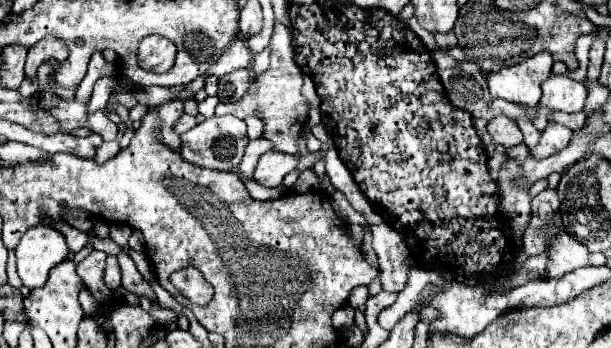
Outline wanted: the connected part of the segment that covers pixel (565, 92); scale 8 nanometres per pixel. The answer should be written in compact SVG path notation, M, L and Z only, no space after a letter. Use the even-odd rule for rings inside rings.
M549 76L549 80L543 84L543 96L541 106L547 106L549 110L561 110L561 112L581 112L585 106L587 88L569 78L569 76Z

